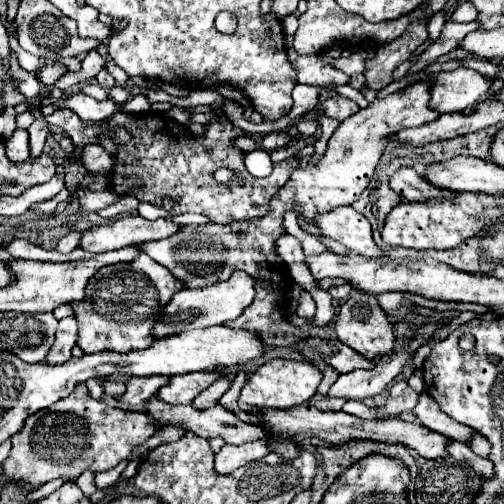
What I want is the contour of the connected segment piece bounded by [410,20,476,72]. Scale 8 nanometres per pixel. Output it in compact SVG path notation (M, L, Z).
M452 20L446 22L446 26L442 28L442 34L440 34L440 38L438 38L438 42L430 44L428 50L424 50L424 54L422 54L420 60L412 66L410 72L418 72L418 70L426 68L428 64L436 62L440 56L444 56L444 54L448 54L450 50L458 48L458 44L464 40L464 36L466 36L468 32L472 32L472 30L476 30L476 24L474 24L474 22L468 22L468 24L458 24L458 22L452 22Z

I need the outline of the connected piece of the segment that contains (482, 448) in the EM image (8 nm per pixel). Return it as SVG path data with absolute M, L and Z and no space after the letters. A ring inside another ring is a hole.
M478 434L478 438L472 438L472 450L474 450L478 456L486 458L486 456L490 456L490 442L488 442L484 436Z

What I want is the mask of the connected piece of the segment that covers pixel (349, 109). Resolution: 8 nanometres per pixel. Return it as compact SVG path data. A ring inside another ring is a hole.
M336 96L336 100L324 100L322 108L324 108L324 114L328 118L334 118L338 122L342 122L348 116L352 116L352 114L358 112L358 104L352 102L352 100L348 100L348 98L344 98L344 96Z

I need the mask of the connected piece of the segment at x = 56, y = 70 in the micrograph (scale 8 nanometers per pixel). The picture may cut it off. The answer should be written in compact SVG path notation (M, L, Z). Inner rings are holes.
M48 64L48 66L44 66L40 72L38 72L38 78L40 78L40 82L42 84L46 84L46 86L50 86L50 84L54 84L62 74L66 74L66 66L62 66L62 64Z

